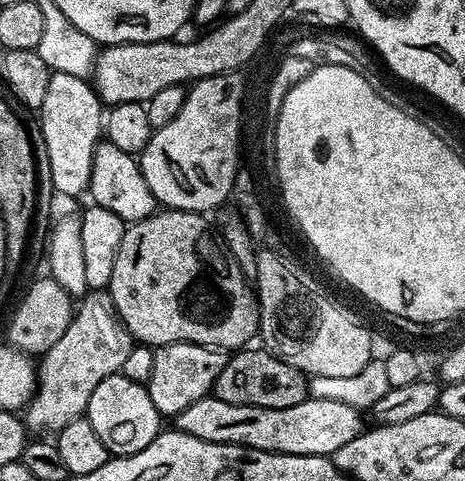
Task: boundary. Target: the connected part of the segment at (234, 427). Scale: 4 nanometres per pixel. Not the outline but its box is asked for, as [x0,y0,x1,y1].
[175,394,363,457]

